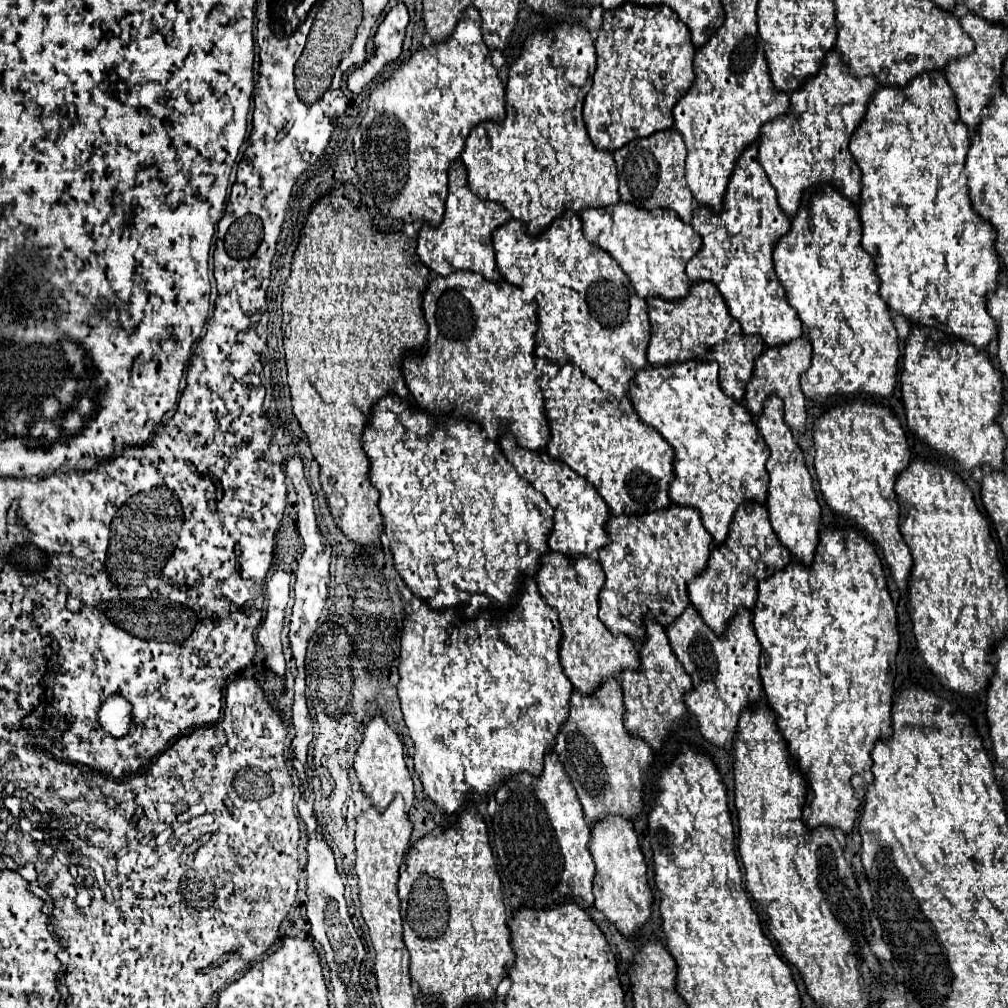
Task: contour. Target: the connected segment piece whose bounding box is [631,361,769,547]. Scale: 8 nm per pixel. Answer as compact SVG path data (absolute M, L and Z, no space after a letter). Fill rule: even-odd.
M687 361L665 367L647 365L647 369L639 371L631 383L631 403L639 419L659 431L675 451L675 479L669 485L669 499L679 507L699 509L705 529L711 533L715 545L719 547L727 539L729 525L741 505L767 503L769 477L765 463L769 459L769 449L745 405L731 401L721 391L717 373L719 365L715 361Z

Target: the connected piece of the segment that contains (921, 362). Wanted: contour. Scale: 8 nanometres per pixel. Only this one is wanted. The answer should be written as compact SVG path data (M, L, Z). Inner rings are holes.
M937 325L911 327L901 369L901 395L907 427L921 445L953 457L963 469L981 465L1003 469L1005 435L997 425L1001 393L1001 373L991 365L987 353L943 333Z

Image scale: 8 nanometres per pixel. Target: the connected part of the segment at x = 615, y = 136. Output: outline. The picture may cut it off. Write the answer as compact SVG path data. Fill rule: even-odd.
M625 1L621 7L603 13L595 49L597 71L583 105L593 145L613 153L633 139L667 131L673 125L673 105L693 83L695 57L691 33L675 11L667 5L641 7Z

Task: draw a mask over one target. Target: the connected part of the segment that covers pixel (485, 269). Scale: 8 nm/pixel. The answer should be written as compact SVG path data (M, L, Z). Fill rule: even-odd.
M461 161L453 163L449 169L449 195L445 203L445 217L439 227L423 225L419 231L417 255L419 259L437 275L447 277L457 269L473 271L483 275L489 281L501 281L499 269L495 265L495 249L493 249L493 231L507 223L511 215L495 203L481 201L471 193L467 185L467 171Z

